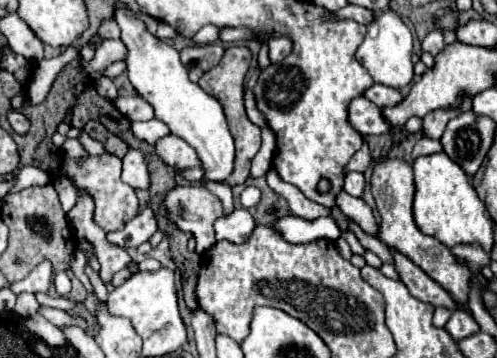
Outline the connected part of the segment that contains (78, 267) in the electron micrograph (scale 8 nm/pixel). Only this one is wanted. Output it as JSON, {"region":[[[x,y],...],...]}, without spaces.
{"region":[[[77,249],[77,251],[74,253],[74,256],[70,260],[70,269],[72,272],[74,272],[74,274],[76,274],[76,277],[82,282],[88,292],[94,292],[89,278],[86,276],[86,274],[84,274],[84,268],[86,264],[86,257],[84,254],[82,254],[82,252],[80,252],[80,250]]]}

